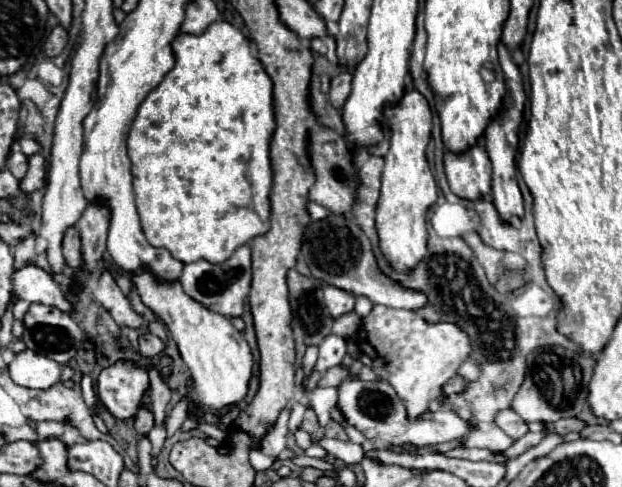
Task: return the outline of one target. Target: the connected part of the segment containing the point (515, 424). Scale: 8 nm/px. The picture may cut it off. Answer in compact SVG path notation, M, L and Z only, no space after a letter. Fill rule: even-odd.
M501 410L495 414L495 424L511 438L521 438L527 432L527 424L513 410Z

